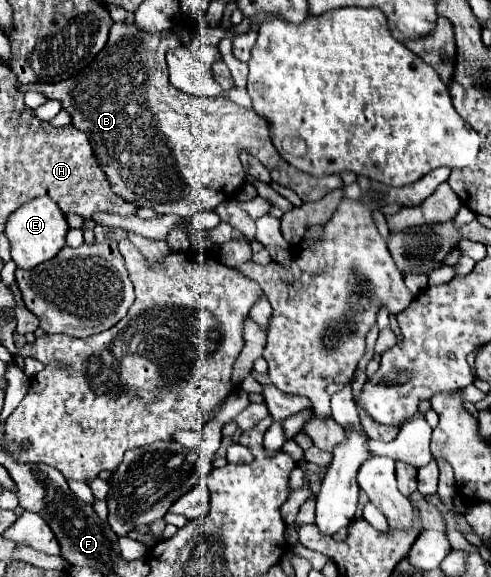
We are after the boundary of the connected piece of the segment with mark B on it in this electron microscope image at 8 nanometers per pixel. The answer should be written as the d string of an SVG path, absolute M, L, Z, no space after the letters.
M115 23L109 31L107 45L77 77L59 83L19 83L19 91L37 91L47 99L61 101L63 109L71 115L71 125L87 133L93 153L101 169L105 171L113 193L137 207L151 207L155 213L195 217L199 211L215 209L219 203L233 199L237 189L243 185L243 167L239 161L241 151L257 157L269 169L275 183L293 189L305 203L319 201L329 191L343 185L339 175L315 179L303 171L297 171L285 159L281 159L271 143L269 123L253 109L239 107L225 99L193 97L189 93L177 91L169 83L167 65L163 63L165 51L173 47L181 47L181 41L171 31L161 31L159 35L143 35L143 31L135 31L133 25Z

